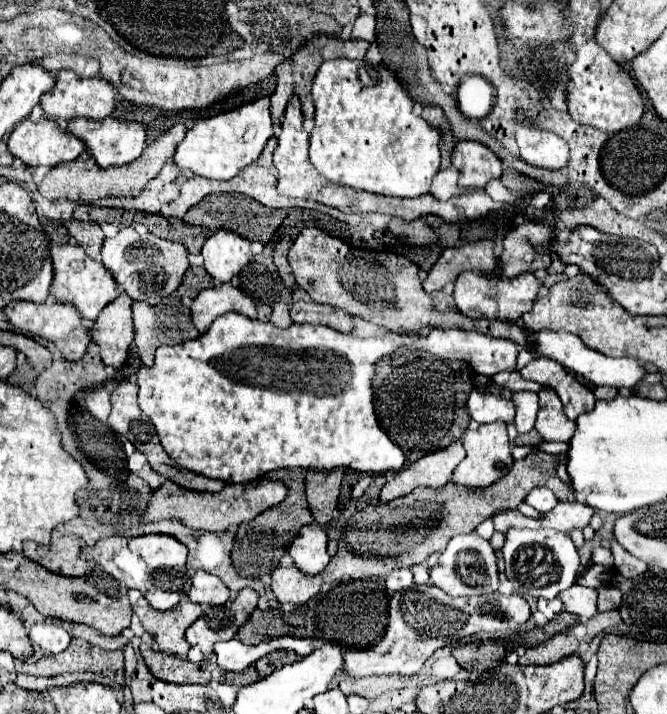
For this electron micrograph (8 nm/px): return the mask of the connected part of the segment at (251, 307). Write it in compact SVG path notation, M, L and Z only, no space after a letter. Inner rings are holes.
M217 283L211 289L203 289L191 305L191 319L199 333L205 333L211 321L227 311L235 311L251 319L257 319L257 307L253 299L249 299L240 287L231 283Z

